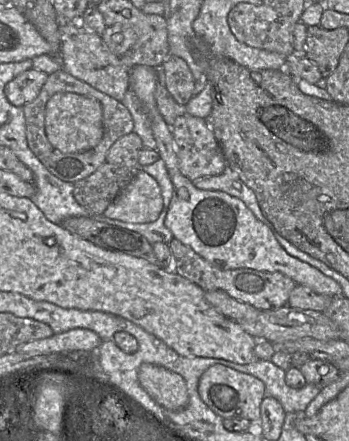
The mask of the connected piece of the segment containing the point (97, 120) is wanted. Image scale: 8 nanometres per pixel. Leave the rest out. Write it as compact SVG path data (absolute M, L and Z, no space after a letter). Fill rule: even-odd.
M60 92L48 101L45 133L51 145L63 153L86 152L103 138L103 109L98 100L76 93Z

